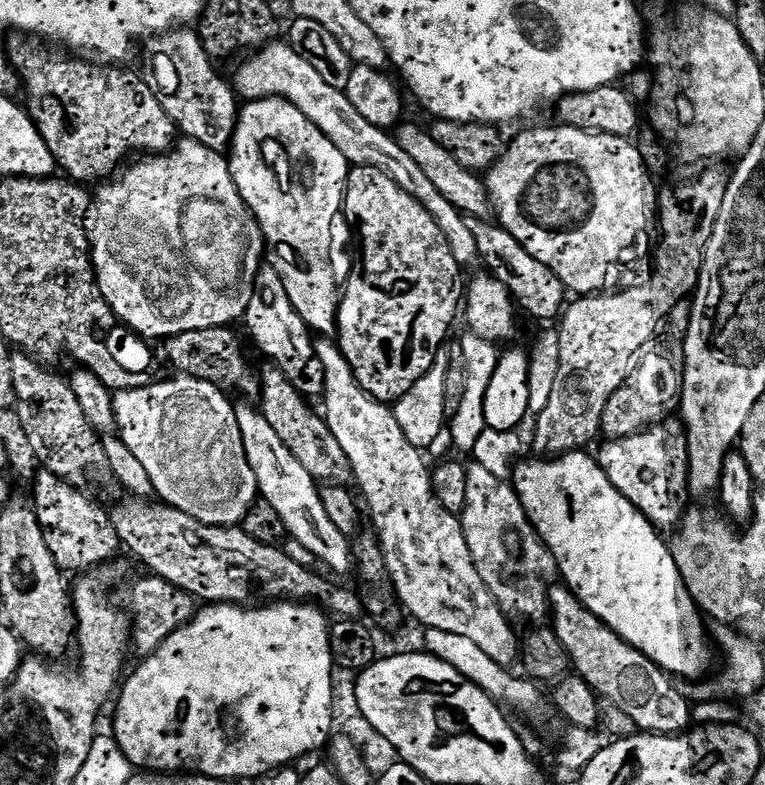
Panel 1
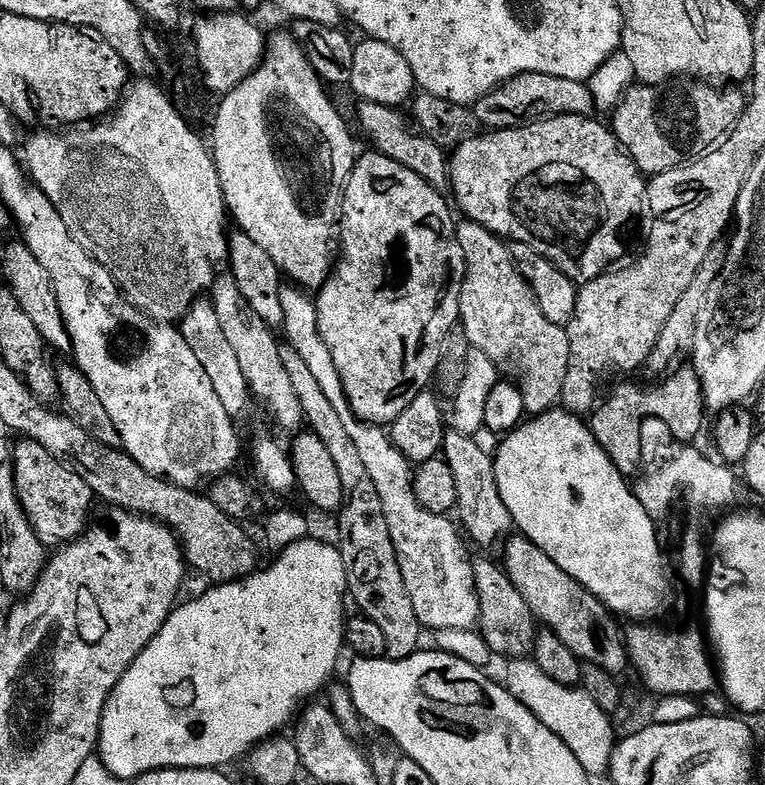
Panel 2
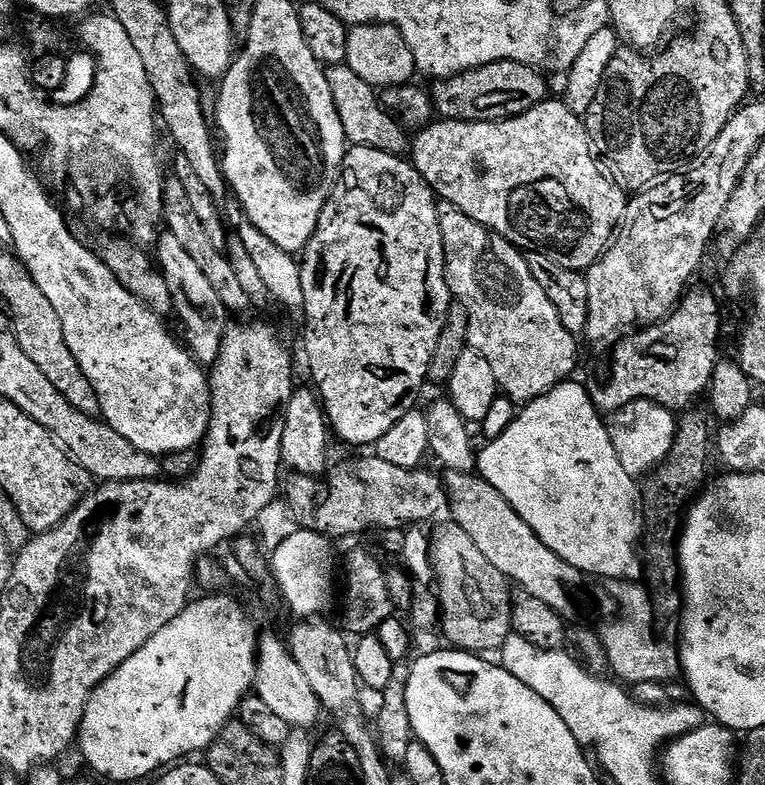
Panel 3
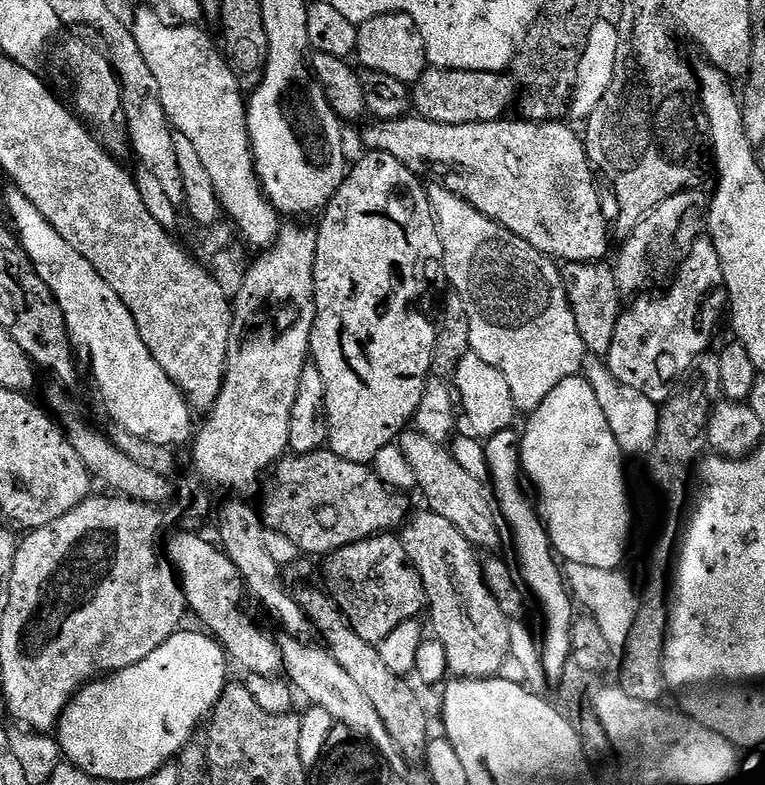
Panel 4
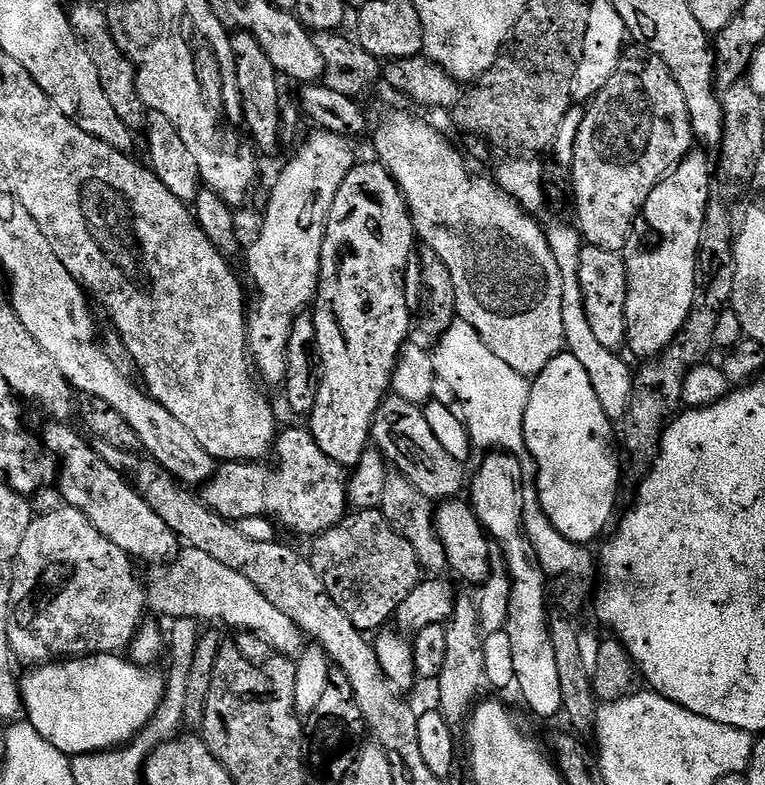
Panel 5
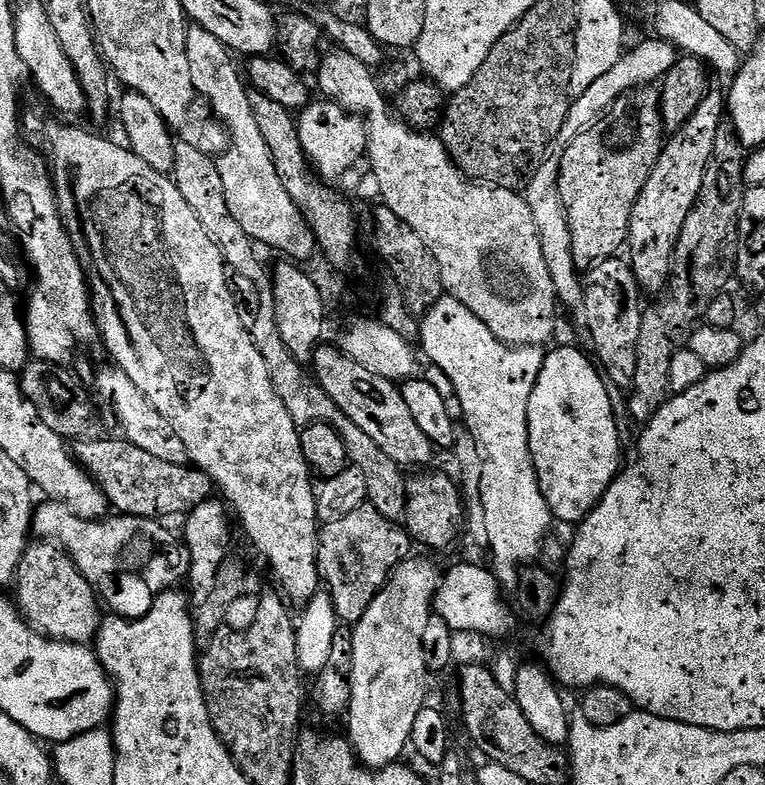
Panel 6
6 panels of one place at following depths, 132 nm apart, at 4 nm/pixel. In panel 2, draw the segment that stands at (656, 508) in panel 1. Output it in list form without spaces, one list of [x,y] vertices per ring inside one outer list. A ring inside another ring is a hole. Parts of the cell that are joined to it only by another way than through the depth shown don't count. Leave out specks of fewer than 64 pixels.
[[[677,367],[671,374],[665,375],[661,379],[665,380],[657,388],[624,384],[608,401],[605,399],[591,413],[590,427],[594,438],[598,438],[598,446],[606,450],[610,462],[618,466],[618,470],[625,478],[635,477],[641,467],[641,428],[645,421],[660,421],[665,429],[673,432],[674,439],[679,442],[692,442],[694,441],[692,439],[703,430],[704,416],[706,417],[704,391],[695,367],[684,367]]]

